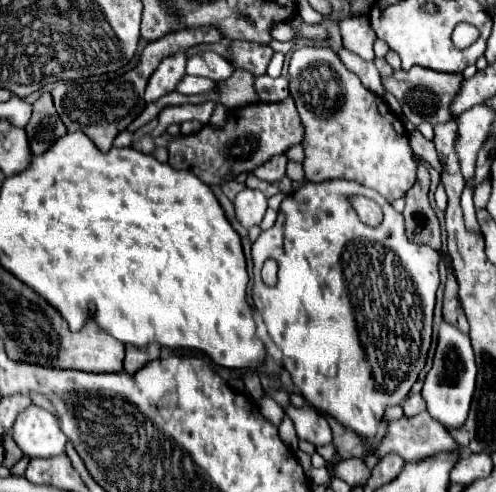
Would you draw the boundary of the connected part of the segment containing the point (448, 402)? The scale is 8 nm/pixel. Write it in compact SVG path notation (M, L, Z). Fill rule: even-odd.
M443 322L439 328L433 368L429 370L423 384L423 392L421 392L427 402L427 412L445 428L451 428L451 430L461 428L469 416L471 400L475 394L475 378L477 378L477 364L475 364L475 354L473 354L469 336L459 332L455 326L449 326L447 322Z

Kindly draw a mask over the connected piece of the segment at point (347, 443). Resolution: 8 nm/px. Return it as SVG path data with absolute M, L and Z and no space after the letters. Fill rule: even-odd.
M320 412L320 414L333 426L333 446L335 446L335 450L337 450L337 458L331 460L331 462L327 462L329 474L331 474L331 464L339 462L339 458L349 458L349 456L351 456L351 458L353 458L353 456L365 458L365 456L367 456L367 450L365 450L361 438L359 438L351 428L346 428L337 418L333 418L333 416L327 413Z

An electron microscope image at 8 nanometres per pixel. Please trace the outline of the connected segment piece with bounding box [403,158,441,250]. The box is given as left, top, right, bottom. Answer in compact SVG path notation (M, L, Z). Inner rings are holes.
M417 158L417 182L411 186L411 190L405 194L405 226L409 240L413 242L425 242L429 246L435 246L435 250L441 250L441 226L439 220L429 206L427 200L429 192L429 170L423 164L423 160Z

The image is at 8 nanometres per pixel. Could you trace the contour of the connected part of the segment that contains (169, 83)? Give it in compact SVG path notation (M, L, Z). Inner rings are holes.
M183 50L161 60L159 68L153 72L145 88L145 102L155 102L163 94L175 90L177 82L185 76L185 64L187 64L187 54Z

